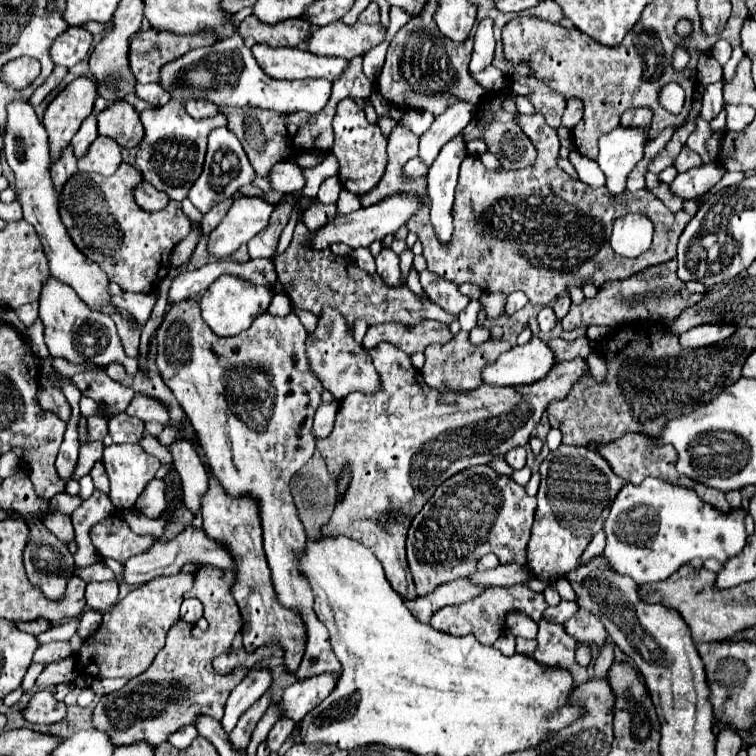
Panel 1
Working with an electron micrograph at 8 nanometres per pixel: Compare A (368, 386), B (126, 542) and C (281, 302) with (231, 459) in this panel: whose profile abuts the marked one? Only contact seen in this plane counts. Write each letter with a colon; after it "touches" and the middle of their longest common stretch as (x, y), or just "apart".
A: touches (309, 365)
B: apart
C: touches (277, 315)

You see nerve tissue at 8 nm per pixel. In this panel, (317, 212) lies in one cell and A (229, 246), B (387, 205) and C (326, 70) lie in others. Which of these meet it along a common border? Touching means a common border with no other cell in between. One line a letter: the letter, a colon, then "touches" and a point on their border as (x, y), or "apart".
A: apart
B: touches (324, 224)
C: apart

